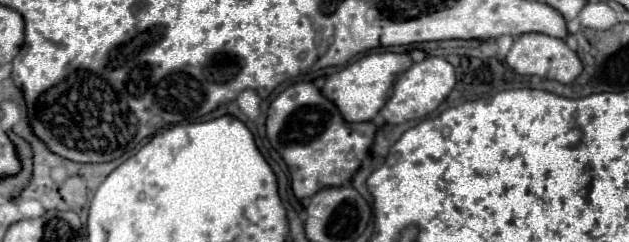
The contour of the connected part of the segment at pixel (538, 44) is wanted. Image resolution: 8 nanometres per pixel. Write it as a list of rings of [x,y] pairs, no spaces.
[[[525,33],[515,37],[513,47],[507,53],[507,65],[521,75],[537,75],[545,79],[555,79],[559,83],[571,83],[583,71],[583,65],[577,53],[571,51],[563,39],[549,37],[543,33]]]

